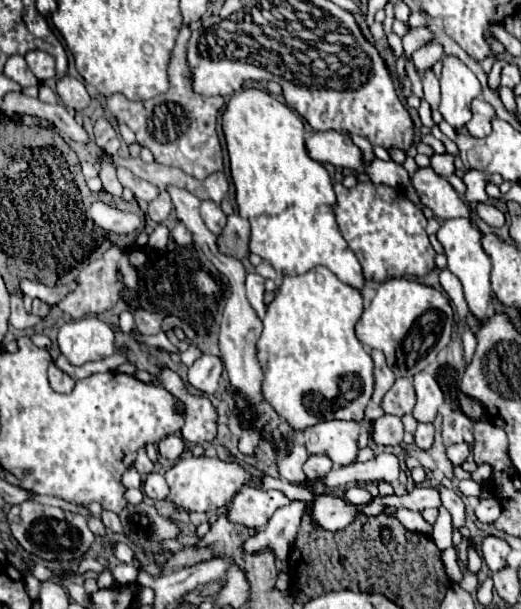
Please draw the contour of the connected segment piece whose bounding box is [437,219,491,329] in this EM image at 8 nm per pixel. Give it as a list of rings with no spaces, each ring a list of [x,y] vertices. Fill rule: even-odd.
[[[449,219],[437,231],[437,239],[445,249],[449,271],[453,275],[457,275],[461,285],[463,285],[465,301],[469,305],[469,311],[477,319],[477,329],[479,329],[481,323],[487,319],[487,309],[491,305],[491,285],[489,285],[491,259],[481,247],[481,231],[469,219]]]

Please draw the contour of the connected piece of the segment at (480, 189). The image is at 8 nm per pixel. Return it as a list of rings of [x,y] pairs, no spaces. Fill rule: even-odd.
[[[467,171],[463,181],[467,183],[467,193],[465,193],[465,203],[475,205],[475,203],[485,203],[489,197],[485,195],[485,185],[491,181],[495,185],[503,183],[503,177],[497,173],[483,173],[483,171]]]

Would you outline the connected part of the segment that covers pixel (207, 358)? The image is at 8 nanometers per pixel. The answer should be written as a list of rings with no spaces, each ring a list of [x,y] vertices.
[[[201,355],[187,371],[189,387],[197,389],[203,395],[213,395],[219,391],[223,361],[213,359],[213,355]]]

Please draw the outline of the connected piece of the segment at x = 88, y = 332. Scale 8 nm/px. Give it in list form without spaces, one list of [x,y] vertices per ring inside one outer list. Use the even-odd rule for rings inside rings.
[[[85,317],[61,327],[59,347],[71,365],[83,365],[113,355],[115,335],[113,329],[97,317]]]

